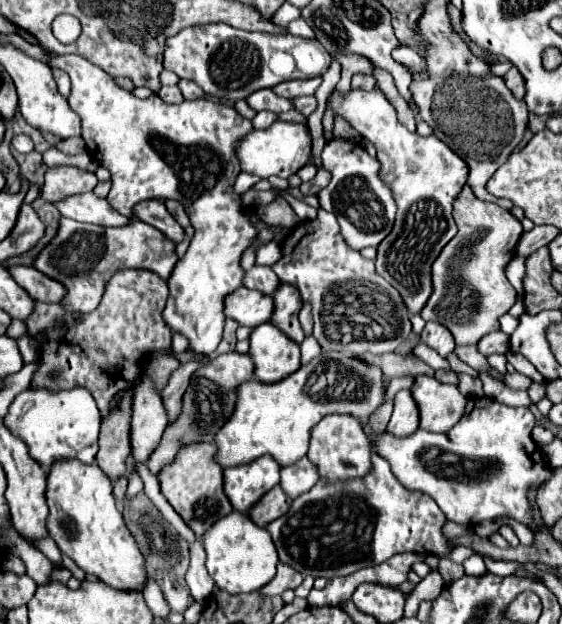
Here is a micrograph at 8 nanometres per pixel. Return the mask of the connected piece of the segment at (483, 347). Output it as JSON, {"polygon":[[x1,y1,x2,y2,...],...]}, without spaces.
{"polygon":[[502,330,490,332,490,334,486,334,486,338,482,338,482,342,478,342,478,350,484,356,490,356,494,352,508,352,510,350,510,336,504,334]]}

